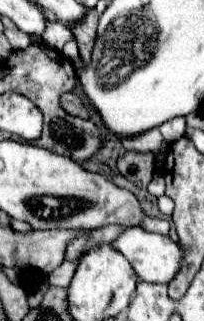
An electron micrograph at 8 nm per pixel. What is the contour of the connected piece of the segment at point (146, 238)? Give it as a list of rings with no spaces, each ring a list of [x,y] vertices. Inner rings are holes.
[[[127,228],[115,242],[113,246],[131,262],[135,268],[137,276],[145,282],[155,282],[155,284],[169,284],[177,272],[181,270],[183,258],[185,258],[185,248],[179,246],[179,242],[173,242],[169,236],[163,234],[153,234],[145,232],[143,228]]]

